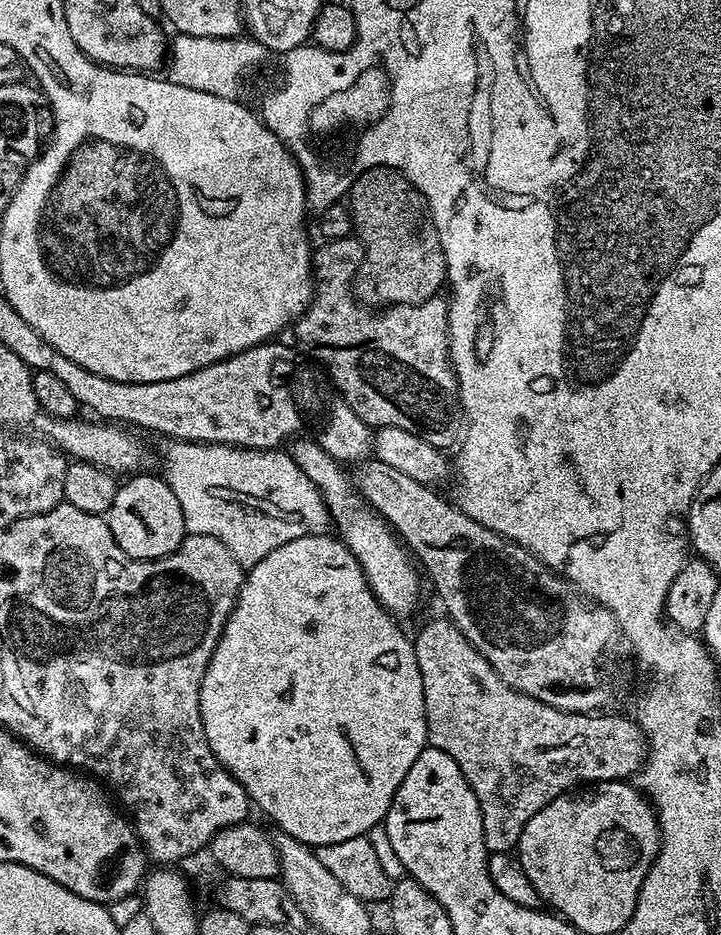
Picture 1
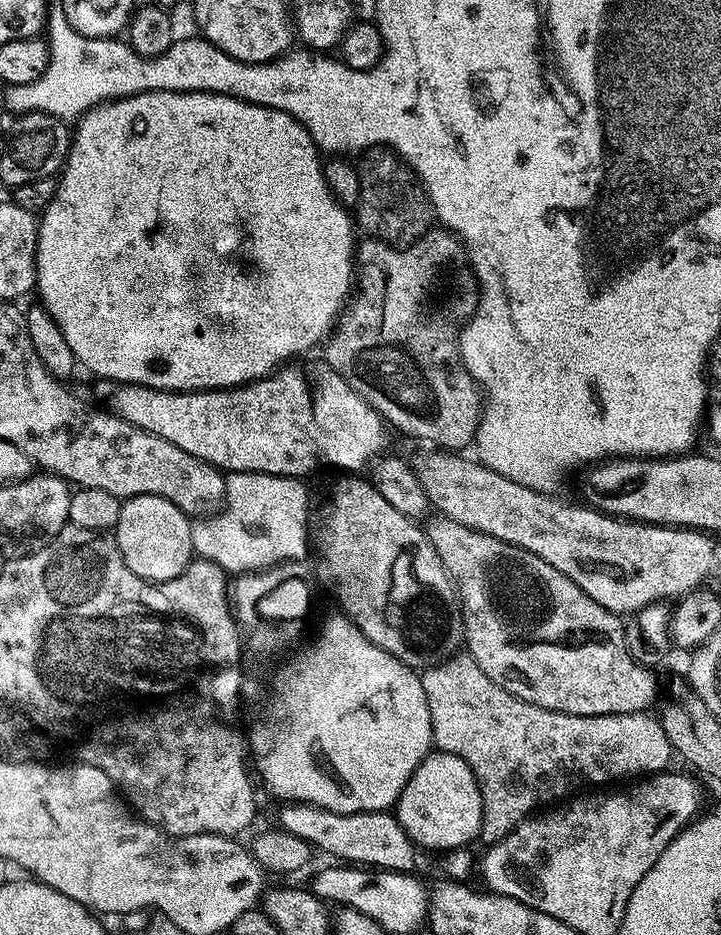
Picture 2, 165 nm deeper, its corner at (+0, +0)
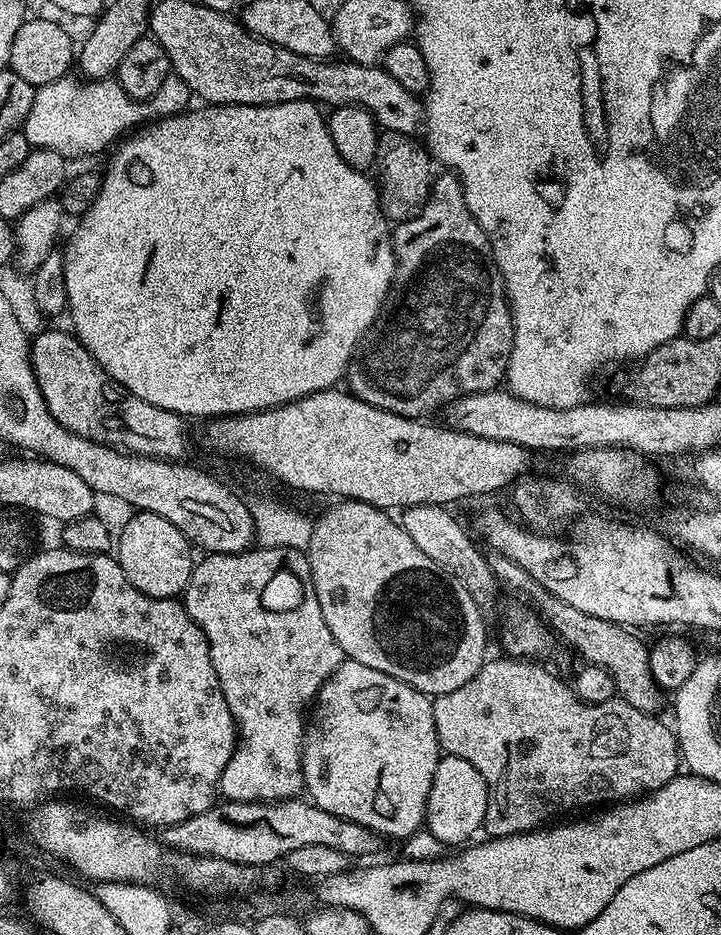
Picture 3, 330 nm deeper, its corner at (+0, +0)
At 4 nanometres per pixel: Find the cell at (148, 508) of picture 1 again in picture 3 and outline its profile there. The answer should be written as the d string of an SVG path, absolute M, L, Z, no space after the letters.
M136 512L118 532L118 543L114 555L120 561L120 569L126 574L128 583L142 594L159 600L171 600L179 597L190 582L194 559L193 545L178 530L178 526L158 518L158 514Z

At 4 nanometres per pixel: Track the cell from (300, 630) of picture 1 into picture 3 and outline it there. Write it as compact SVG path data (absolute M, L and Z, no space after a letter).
M345 659L338 666L338 670L334 670L332 677L321 686L320 694L316 697L314 707L310 712L310 723L304 733L304 753L302 754L304 787L311 803L317 804L322 810L326 810L338 818L358 822L358 826L366 826L382 838L393 836L397 842L403 842L414 833L421 831L426 814L426 798L430 798L430 786L434 782L434 770L438 766L441 755L438 734L434 726L432 700L423 696L418 690L406 686L406 682L398 682L398 678L390 678L390 674L382 674L382 670L370 670L370 666L362 666L362 662Z

